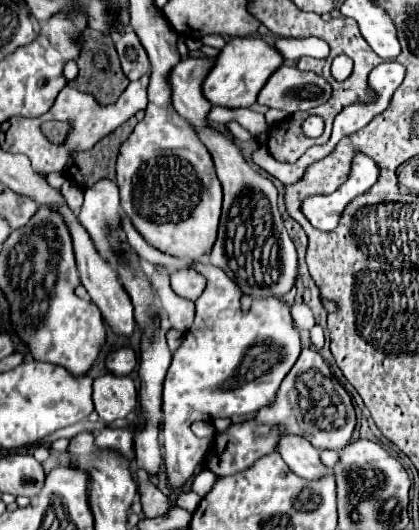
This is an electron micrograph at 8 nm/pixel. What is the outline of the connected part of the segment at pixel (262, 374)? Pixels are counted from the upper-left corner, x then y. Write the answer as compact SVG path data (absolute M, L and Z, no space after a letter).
M123 219L123 229L131 249L147 263L167 269L191 267L207 279L203 295L195 301L195 323L183 335L181 345L173 353L163 385L163 461L169 491L177 491L193 477L195 467L209 451L209 439L197 439L189 425L197 419L253 415L261 407L269 405L283 377L291 371L301 353L299 331L293 327L289 307L281 299L255 299L251 311L241 313L241 291L221 269L211 263L177 259L157 251L141 239L129 219Z

